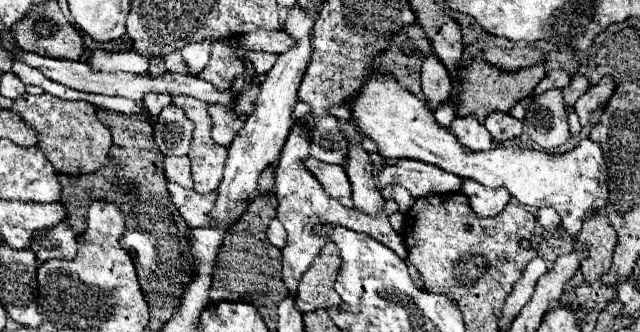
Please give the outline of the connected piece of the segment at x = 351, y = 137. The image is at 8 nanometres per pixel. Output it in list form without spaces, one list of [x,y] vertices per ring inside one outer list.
[[[339,119],[339,131],[347,139],[347,161],[345,161],[345,173],[351,183],[351,199],[357,209],[365,209],[365,213],[379,213],[385,211],[385,199],[381,197],[379,189],[373,181],[371,171],[371,159],[369,153],[361,145],[361,133],[357,127],[349,121]]]

